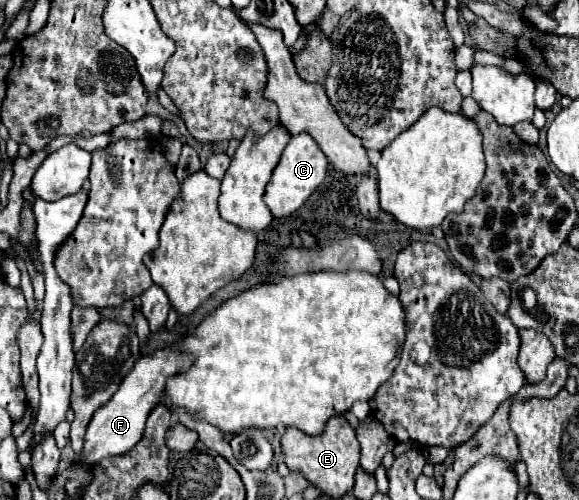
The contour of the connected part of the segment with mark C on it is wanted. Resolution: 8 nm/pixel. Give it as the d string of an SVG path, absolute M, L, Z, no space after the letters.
M308 132L292 136L292 142L284 148L282 158L272 172L272 178L264 194L264 202L274 214L274 218L284 218L296 212L308 200L308 196L324 182L326 170L328 170L328 158L320 150L320 146L314 142L314 138L310 138Z

